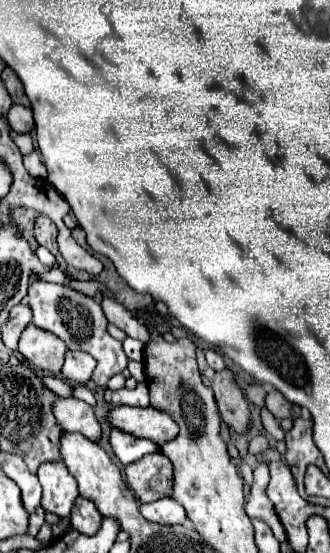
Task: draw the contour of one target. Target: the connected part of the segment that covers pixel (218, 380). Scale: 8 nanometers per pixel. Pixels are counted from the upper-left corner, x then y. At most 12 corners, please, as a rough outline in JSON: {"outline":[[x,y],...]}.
{"outline":[[198,347],[198,369],[222,421],[246,435],[250,405],[230,369],[214,371]]}

